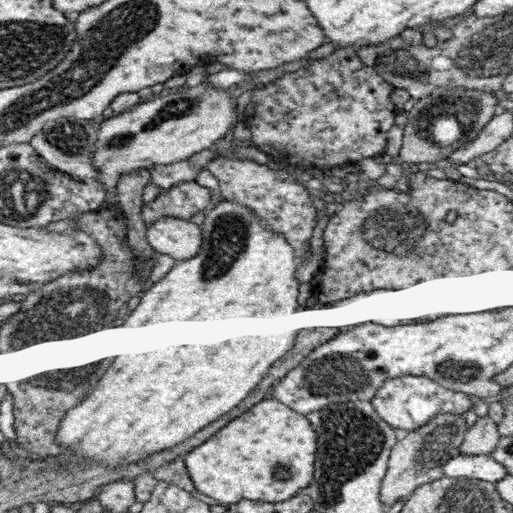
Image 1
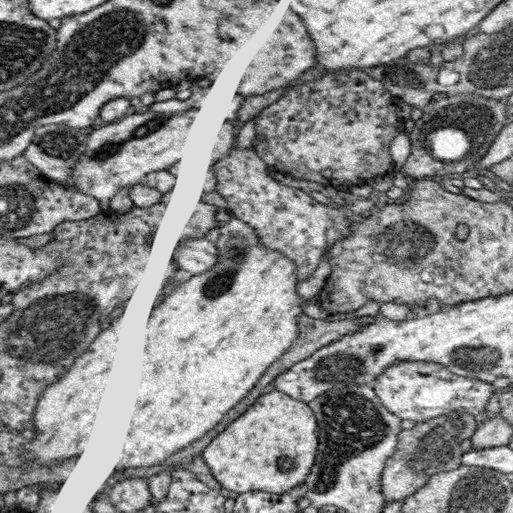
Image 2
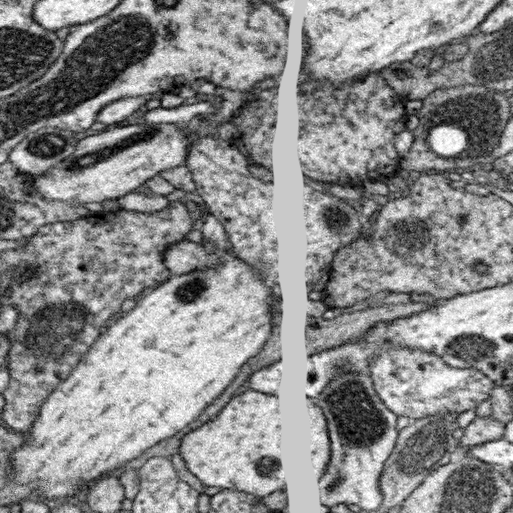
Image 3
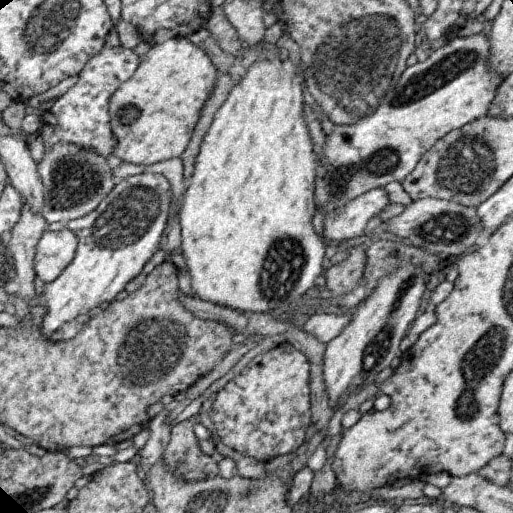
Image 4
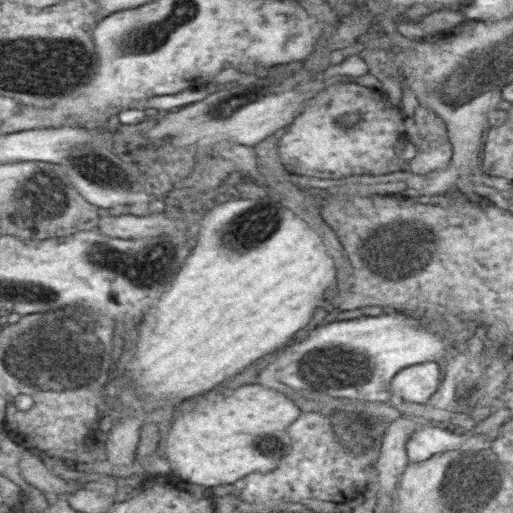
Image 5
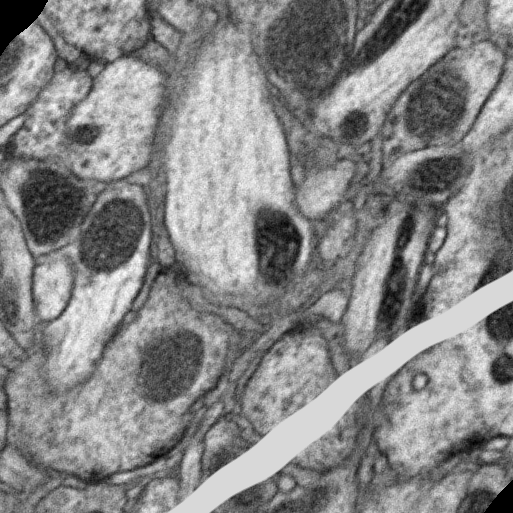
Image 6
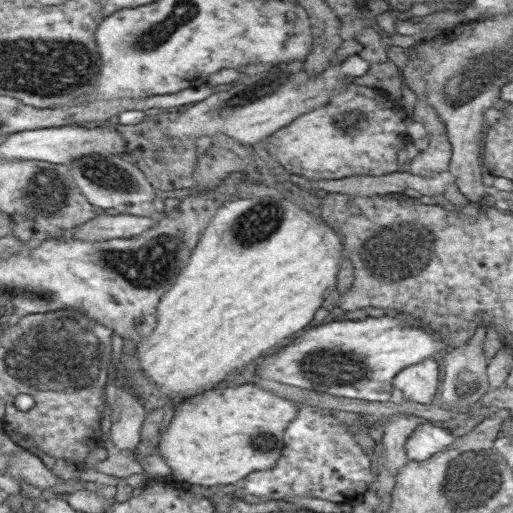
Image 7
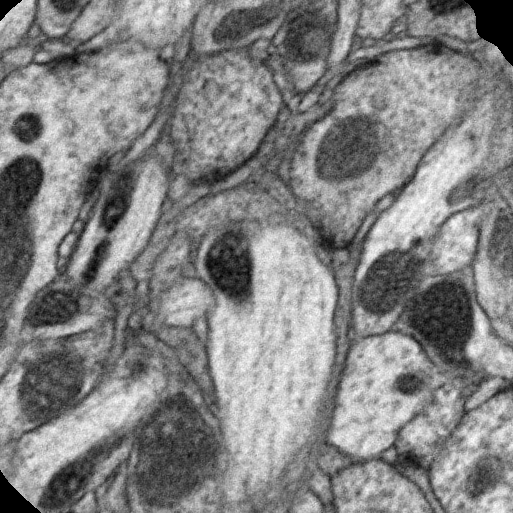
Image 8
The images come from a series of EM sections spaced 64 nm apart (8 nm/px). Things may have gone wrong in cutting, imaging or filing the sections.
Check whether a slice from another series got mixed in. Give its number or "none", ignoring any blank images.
none

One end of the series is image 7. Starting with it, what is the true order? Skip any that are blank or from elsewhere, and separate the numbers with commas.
7, 5, 4, 6, 8, 1, 2, 3

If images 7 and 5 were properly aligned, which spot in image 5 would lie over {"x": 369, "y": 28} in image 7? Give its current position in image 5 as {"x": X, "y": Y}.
{"x": 369, "y": 28}

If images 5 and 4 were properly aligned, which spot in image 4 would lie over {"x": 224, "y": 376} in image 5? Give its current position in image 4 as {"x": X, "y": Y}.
{"x": 209, "y": 142}

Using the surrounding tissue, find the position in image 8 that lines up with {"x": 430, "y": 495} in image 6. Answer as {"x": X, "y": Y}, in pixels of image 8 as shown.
{"x": 119, "y": 13}

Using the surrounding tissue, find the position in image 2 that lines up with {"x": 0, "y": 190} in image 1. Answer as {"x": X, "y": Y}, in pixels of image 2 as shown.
{"x": 0, "y": 202}

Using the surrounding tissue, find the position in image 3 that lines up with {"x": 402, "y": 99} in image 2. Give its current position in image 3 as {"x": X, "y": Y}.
{"x": 406, "y": 97}

